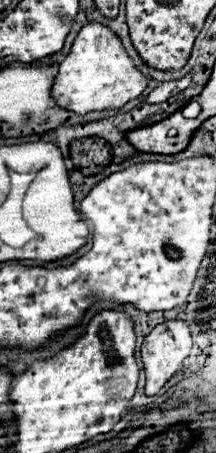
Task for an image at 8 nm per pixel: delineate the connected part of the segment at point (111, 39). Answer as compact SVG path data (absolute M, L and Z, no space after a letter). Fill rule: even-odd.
M89 22L77 34L69 56L59 64L59 74L51 88L55 102L77 114L87 114L91 110L123 108L129 100L137 98L149 80L139 72L135 62L123 48L121 38L105 24Z

